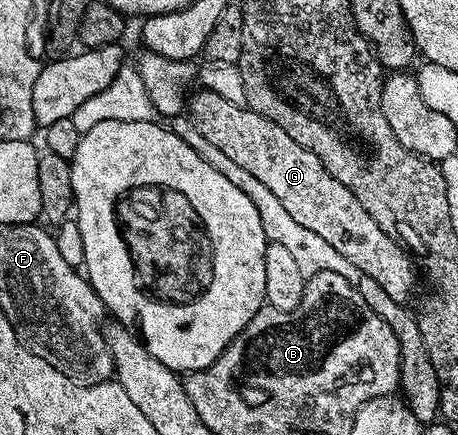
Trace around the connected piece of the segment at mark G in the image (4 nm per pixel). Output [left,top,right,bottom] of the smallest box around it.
[186,88,417,303]

